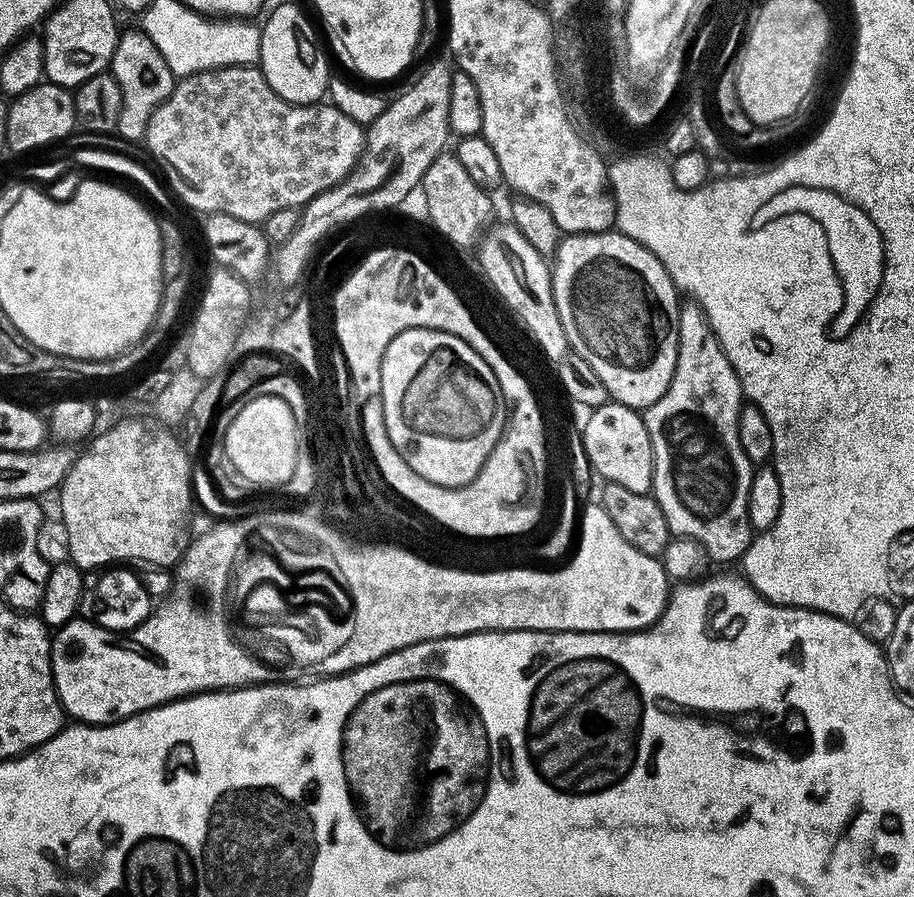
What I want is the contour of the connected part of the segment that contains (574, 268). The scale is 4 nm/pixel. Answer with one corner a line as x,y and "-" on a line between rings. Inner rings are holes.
609,230
607,232
569,233
565,235
561,239
550,265
554,302
557,304
558,318
561,319
561,324
565,328
571,351
586,360
590,369
594,370
598,378
602,380
602,385
606,386
609,397
613,401
637,410
646,409
654,402
658,402
658,398
662,398
662,394
666,394
666,390
674,378
676,359
680,349
680,310
682,307
677,286
670,278
670,274
662,266
662,262
658,262
658,258
652,251
646,250
640,243
634,242
623,232

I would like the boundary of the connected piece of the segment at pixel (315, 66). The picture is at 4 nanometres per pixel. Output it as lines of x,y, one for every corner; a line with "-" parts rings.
280,4
264,20
260,34
259,69
266,82
291,104
314,104
325,99
330,72
328,60
316,41
316,32
296,4

